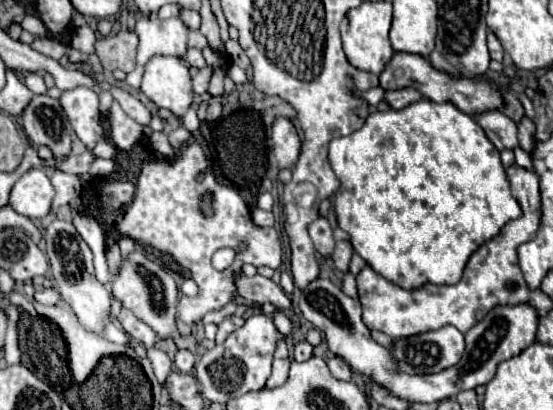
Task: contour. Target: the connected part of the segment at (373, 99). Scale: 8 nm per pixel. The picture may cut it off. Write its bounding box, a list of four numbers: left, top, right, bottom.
[353,86,385,106]

